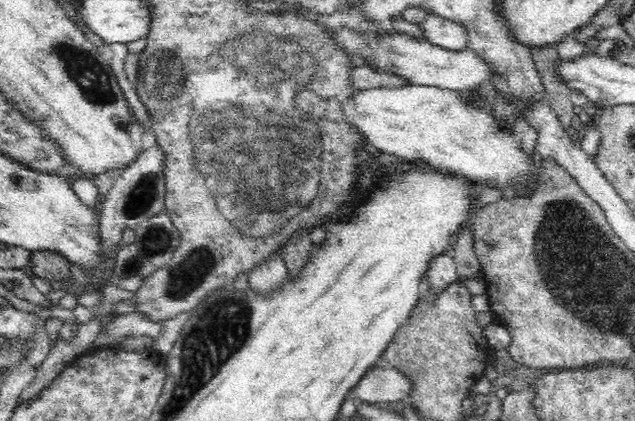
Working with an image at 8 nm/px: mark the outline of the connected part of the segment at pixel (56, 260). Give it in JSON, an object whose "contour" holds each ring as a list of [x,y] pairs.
{"contour":[[[48,250],[32,252],[32,274],[59,285],[70,277],[70,262],[58,252]]]}

